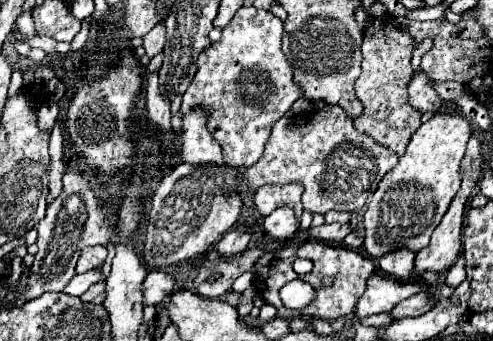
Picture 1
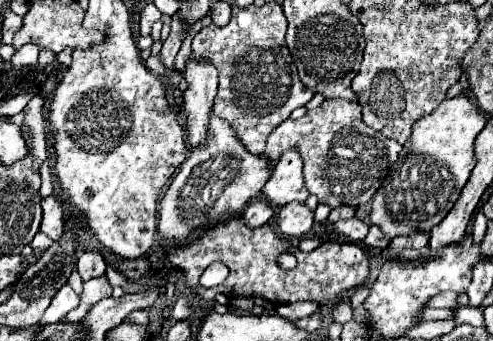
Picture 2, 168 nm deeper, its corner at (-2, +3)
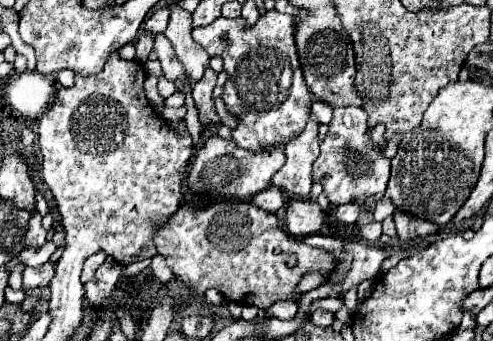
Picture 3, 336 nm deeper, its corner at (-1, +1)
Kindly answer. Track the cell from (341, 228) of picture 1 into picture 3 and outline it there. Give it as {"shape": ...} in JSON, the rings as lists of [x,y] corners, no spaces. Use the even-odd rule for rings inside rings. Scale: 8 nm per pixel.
{"shape":[[[369,223],[369,225],[365,225],[365,227],[361,227],[359,229],[359,237],[363,239],[363,241],[367,241],[367,243],[375,243],[379,237],[381,237],[381,223]]]}

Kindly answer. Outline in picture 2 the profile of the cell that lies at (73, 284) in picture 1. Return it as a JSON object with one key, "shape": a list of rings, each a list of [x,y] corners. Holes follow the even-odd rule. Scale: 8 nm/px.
{"shape":[[[66,283],[66,285],[54,295],[54,299],[52,299],[50,307],[46,309],[44,317],[40,319],[40,323],[46,325],[46,323],[56,323],[56,321],[60,321],[68,311],[72,311],[74,307],[78,307],[78,303],[80,303],[80,295],[74,293],[72,285]]]}

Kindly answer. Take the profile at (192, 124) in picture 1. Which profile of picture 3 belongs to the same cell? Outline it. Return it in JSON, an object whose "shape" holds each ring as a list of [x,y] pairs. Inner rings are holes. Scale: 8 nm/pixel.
{"shape":[[[177,1],[169,3],[169,13],[171,13],[171,19],[169,19],[169,25],[163,35],[171,41],[179,61],[185,65],[187,75],[191,79],[199,81],[205,73],[205,67],[209,65],[209,55],[191,37],[191,31],[193,31],[191,13],[185,11],[183,7],[179,7]]]}

